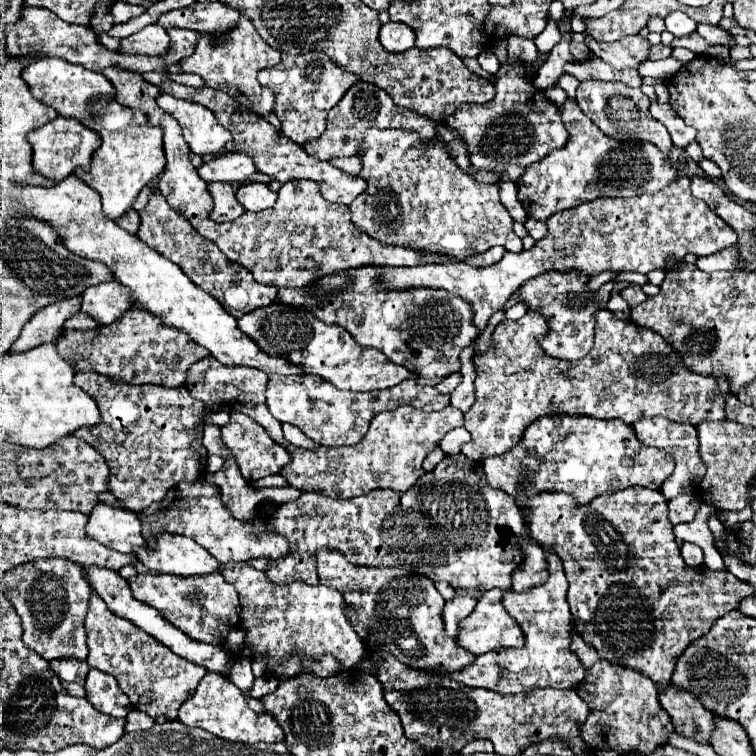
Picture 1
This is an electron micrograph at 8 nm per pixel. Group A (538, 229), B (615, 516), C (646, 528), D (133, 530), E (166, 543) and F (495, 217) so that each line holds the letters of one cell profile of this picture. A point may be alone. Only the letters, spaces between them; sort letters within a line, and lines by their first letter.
A
B C
D
E
F

